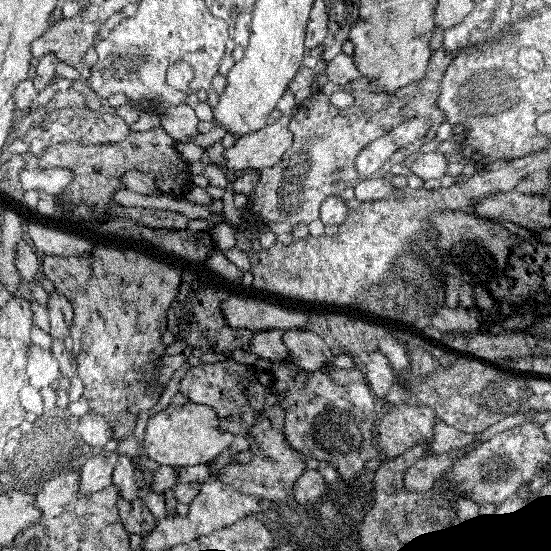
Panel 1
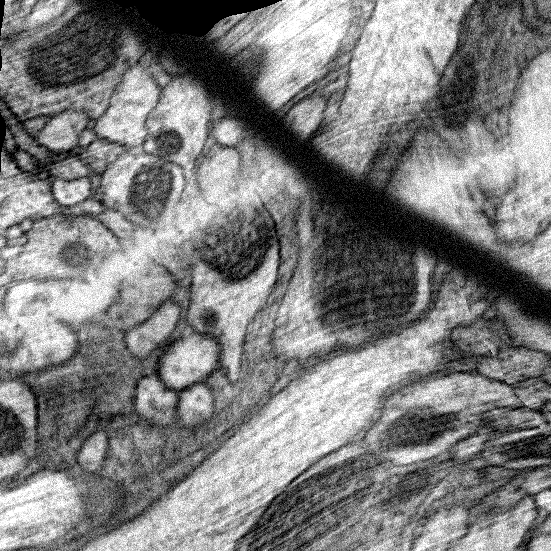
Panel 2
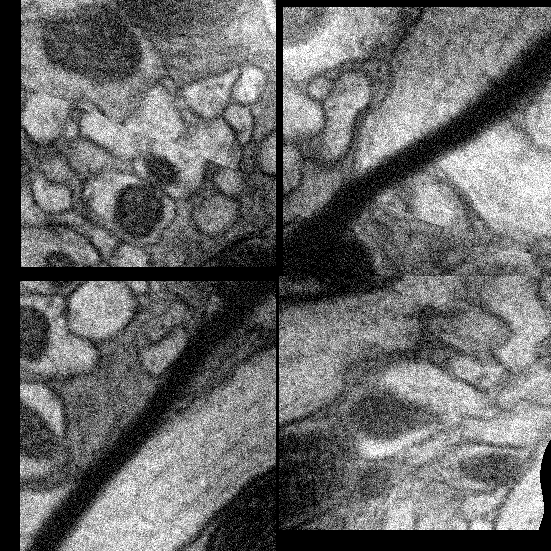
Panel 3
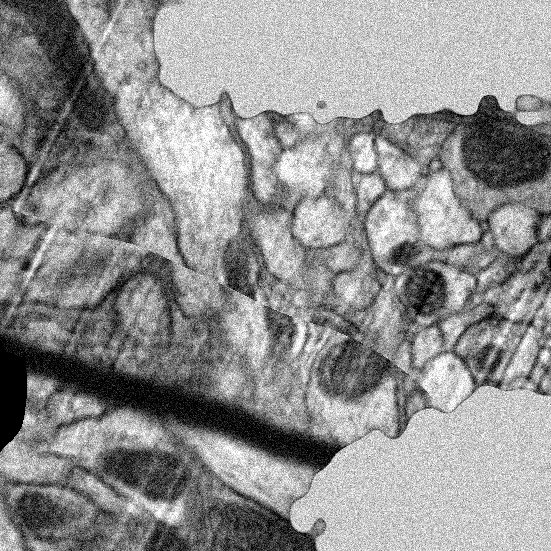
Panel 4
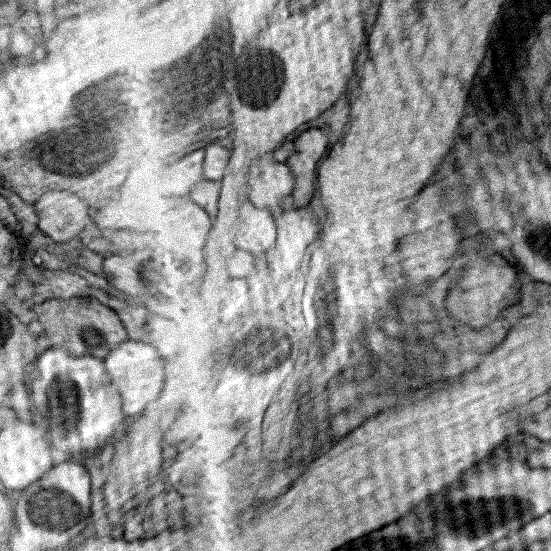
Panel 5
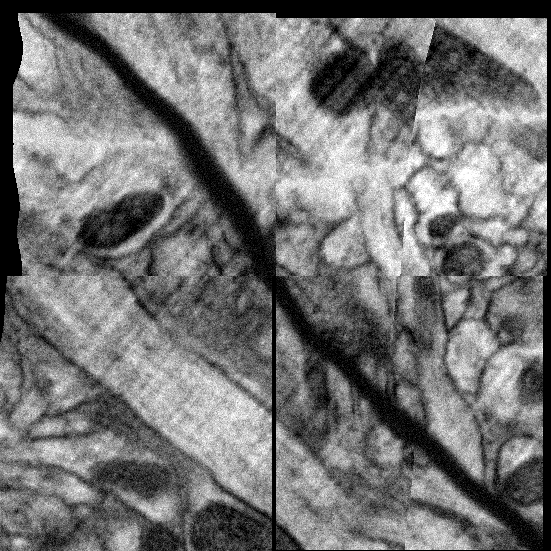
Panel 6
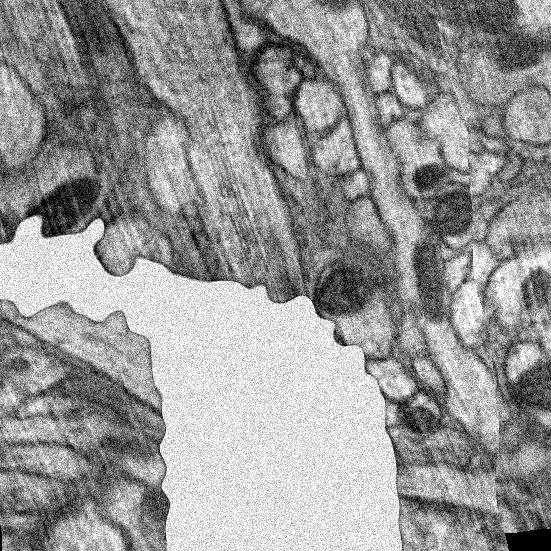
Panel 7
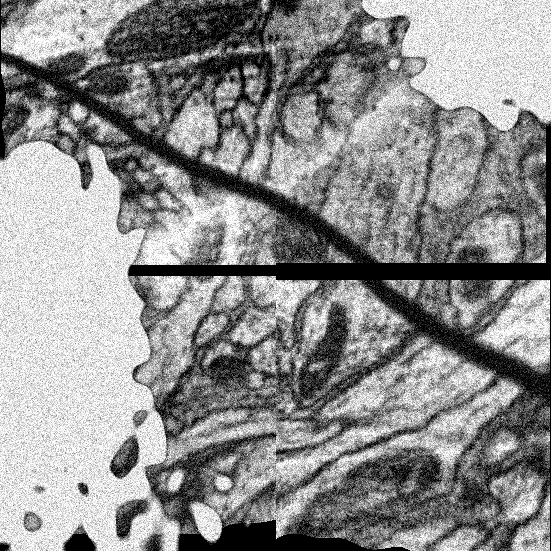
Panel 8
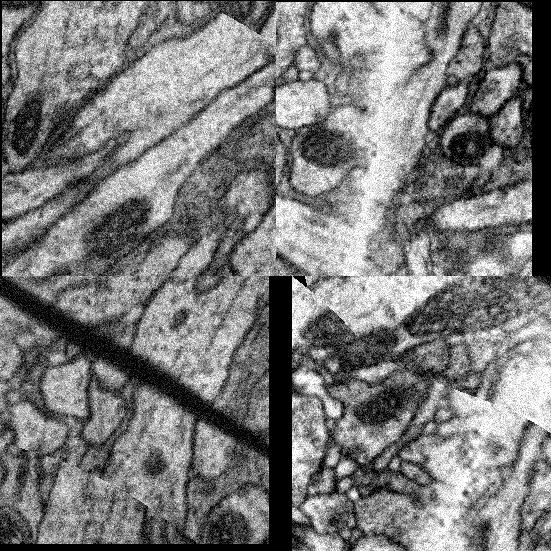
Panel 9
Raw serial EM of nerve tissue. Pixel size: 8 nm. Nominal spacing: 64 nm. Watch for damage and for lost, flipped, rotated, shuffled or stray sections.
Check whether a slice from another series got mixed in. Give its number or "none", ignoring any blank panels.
1

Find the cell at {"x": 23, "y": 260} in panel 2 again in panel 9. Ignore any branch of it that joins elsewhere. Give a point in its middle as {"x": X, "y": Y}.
{"x": 387, "y": 513}

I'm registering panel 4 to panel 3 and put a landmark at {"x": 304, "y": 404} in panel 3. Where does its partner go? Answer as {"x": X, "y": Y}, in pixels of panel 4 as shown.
{"x": 241, "y": 481}

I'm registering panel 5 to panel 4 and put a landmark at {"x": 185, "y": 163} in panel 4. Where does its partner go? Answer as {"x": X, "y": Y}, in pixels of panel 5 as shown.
{"x": 382, "y": 174}

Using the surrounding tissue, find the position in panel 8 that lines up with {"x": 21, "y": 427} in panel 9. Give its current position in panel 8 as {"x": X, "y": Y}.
{"x": 273, "y": 154}

